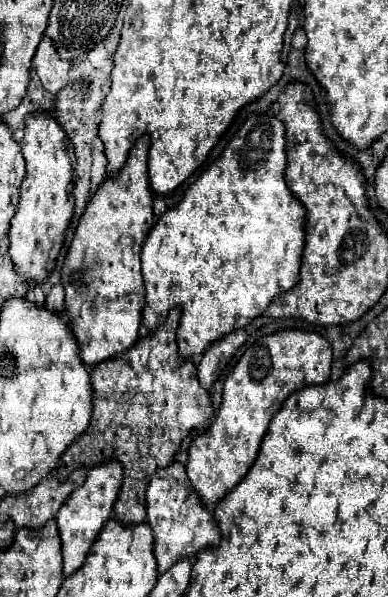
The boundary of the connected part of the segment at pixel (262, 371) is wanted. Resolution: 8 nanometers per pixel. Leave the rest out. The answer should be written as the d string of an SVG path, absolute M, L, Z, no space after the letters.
M278 331L274 335L264 335L248 347L234 371L224 381L222 405L212 421L212 427L192 441L188 451L186 475L198 493L202 505L218 503L230 489L252 467L260 441L266 435L272 415L282 407L286 397L306 385L322 385L330 379L332 347L318 335L308 331Z

